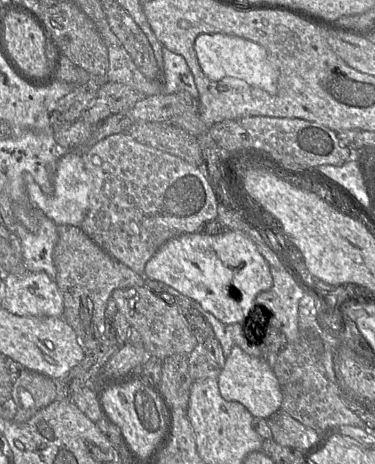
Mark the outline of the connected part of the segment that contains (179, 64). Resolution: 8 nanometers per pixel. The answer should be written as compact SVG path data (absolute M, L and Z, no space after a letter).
M162 47L162 58L165 76L165 85L160 94L172 94L186 91L194 99L198 99L198 90L193 75L185 59L165 47Z

